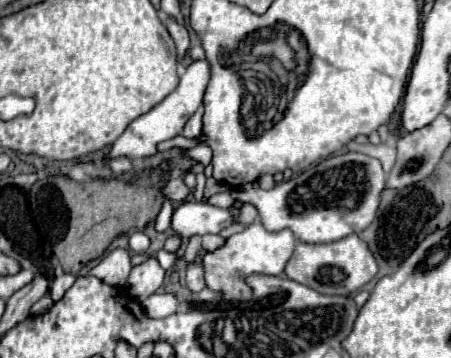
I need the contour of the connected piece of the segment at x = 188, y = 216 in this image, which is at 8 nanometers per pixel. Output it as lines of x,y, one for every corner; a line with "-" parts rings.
184,201
172,213
172,231
184,239
192,235
220,233
234,223
230,209
212,207
202,201

